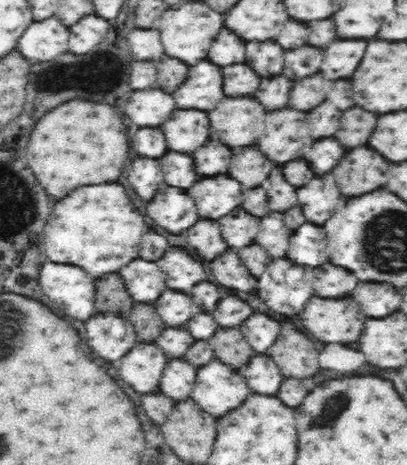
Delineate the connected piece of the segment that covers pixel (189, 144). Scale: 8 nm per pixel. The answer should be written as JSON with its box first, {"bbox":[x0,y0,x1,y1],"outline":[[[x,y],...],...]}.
{"bbox":[161,109,209,153],"outline":[[[177,109],[161,129],[167,147],[179,153],[191,153],[209,139],[209,119],[207,113],[199,109]]]}

